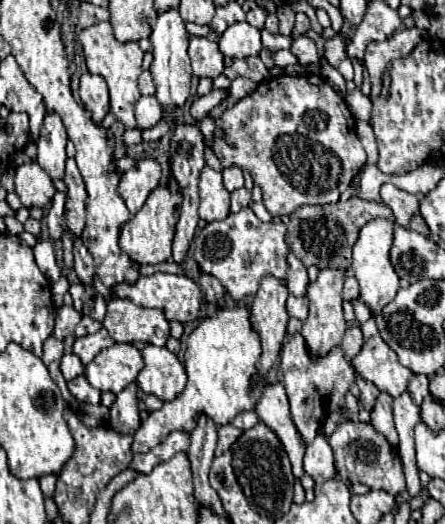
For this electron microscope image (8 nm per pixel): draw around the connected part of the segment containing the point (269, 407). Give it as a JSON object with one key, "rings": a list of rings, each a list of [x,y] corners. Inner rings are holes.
{"rings":[[[282,382],[266,384],[254,410],[256,410],[258,418],[278,434],[280,442],[284,444],[284,450],[290,456],[294,476],[302,478],[304,476],[304,468],[302,468],[304,444],[290,418],[290,406],[288,406],[288,396],[286,396],[284,384]]]}

